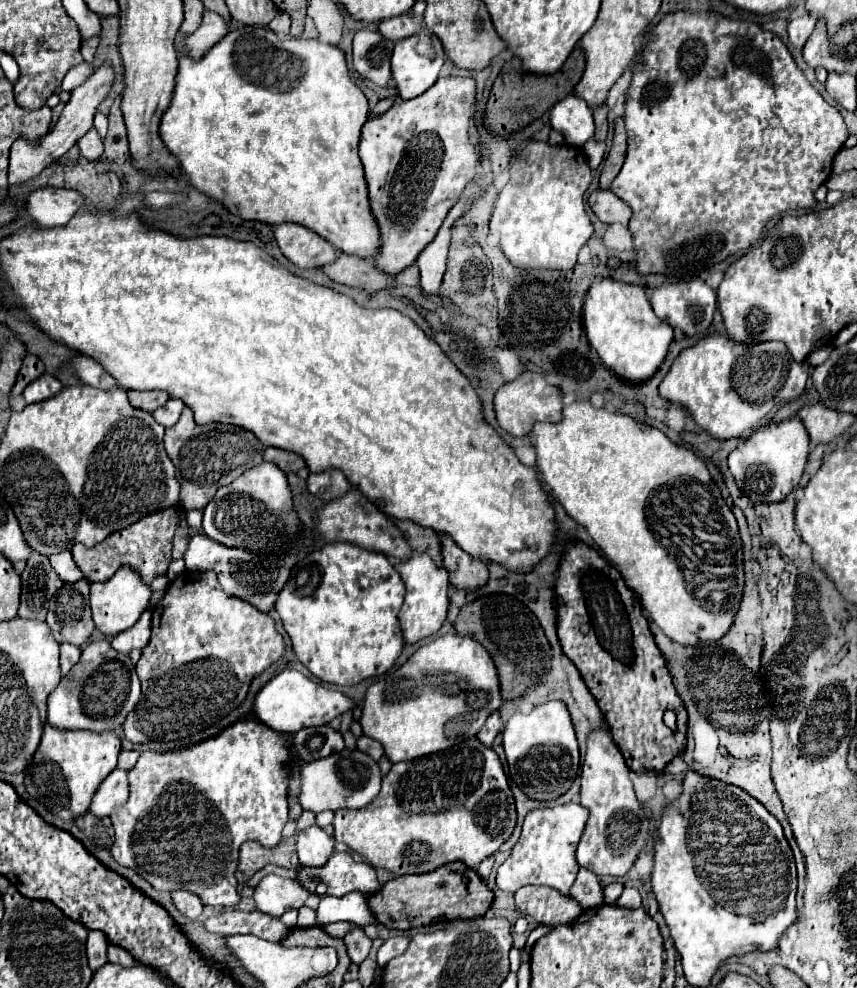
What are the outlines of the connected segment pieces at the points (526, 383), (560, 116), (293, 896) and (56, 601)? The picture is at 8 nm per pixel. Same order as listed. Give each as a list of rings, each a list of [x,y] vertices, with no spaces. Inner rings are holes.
[[[524,371],[518,379],[502,385],[494,397],[496,419],[498,419],[500,427],[514,437],[528,435],[532,431],[534,423],[538,423],[538,421],[546,421],[546,423],[560,421],[562,419],[562,407],[564,407],[562,395],[560,395],[558,387],[548,385],[544,375],[532,373],[532,371]]]
[[[568,95],[552,107],[550,125],[566,137],[568,145],[574,147],[582,147],[594,137],[592,109],[576,95]]]
[[[266,875],[254,891],[258,911],[262,911],[266,915],[272,915],[272,917],[282,917],[288,909],[300,909],[306,903],[308,897],[310,897],[310,893],[296,879],[282,879],[278,875]]]
[[[86,581],[66,583],[56,591],[48,611],[48,627],[58,643],[84,645],[94,631],[90,607],[88,607],[90,585]]]

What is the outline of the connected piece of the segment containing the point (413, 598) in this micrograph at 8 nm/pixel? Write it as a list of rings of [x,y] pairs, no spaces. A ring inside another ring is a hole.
[[[414,553],[408,561],[398,563],[396,571],[400,573],[404,585],[406,585],[406,597],[402,603],[402,609],[398,613],[400,627],[404,633],[404,641],[408,645],[418,643],[420,639],[430,637],[436,633],[448,615],[448,571],[444,567],[436,567],[434,561],[428,555]]]

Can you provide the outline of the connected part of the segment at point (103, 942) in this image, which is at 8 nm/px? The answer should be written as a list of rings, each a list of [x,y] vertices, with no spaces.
[[[90,931],[88,941],[86,941],[86,955],[88,955],[88,965],[92,971],[96,971],[104,963],[108,963],[106,949],[108,949],[106,935],[102,931]]]

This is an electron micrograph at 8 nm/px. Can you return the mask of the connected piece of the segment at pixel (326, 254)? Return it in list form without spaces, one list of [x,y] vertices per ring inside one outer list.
[[[296,223],[278,225],[274,237],[284,257],[300,269],[322,269],[338,257],[338,251],[328,241]]]

